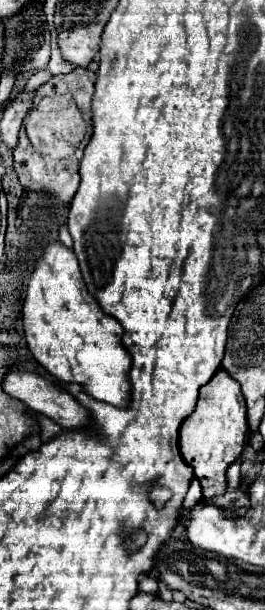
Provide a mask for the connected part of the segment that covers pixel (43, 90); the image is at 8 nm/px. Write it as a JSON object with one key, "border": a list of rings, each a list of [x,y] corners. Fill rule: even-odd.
{"border":[[[76,67],[72,73],[68,75],[54,75],[48,83],[44,83],[42,87],[36,89],[36,103],[46,97],[46,95],[62,95],[62,93],[70,93],[76,101],[76,105],[80,107],[80,111],[84,113],[84,117],[88,119],[88,111],[90,111],[90,99],[94,93],[94,81],[96,81],[96,73],[84,69],[84,67]]]}

